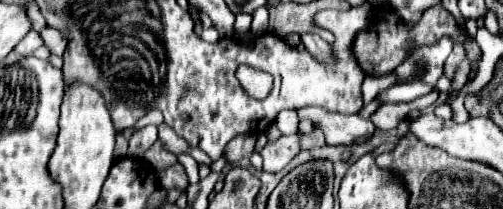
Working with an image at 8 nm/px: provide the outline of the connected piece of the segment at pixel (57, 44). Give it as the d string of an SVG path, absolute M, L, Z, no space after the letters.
M44 27L40 31L40 37L44 41L44 45L50 49L50 53L54 55L62 55L66 51L66 37L58 31L58 29L52 29L52 27Z

